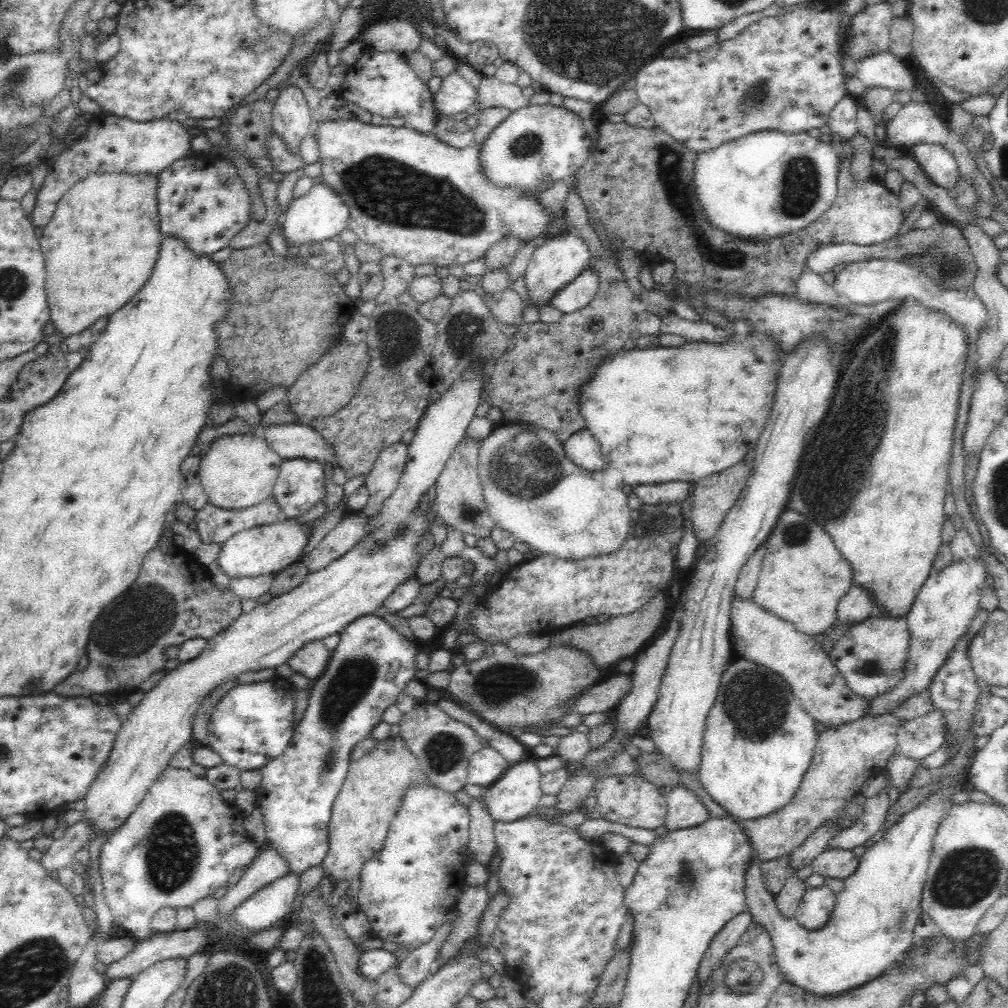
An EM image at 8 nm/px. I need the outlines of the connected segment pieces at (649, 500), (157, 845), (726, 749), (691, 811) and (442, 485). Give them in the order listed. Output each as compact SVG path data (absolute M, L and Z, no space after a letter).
M674 480L660 484L642 484L633 488L644 505L682 504L690 496L690 482Z
M166 767L156 777L152 786L146 791L142 802L138 805L135 812L132 812L132 814L128 816L128 820L126 820L118 830L115 830L101 846L98 858L98 872L100 872L106 904L110 907L115 924L117 926L122 926L124 930L128 930L128 932L132 934L132 938L140 941L148 939L153 934L150 924L157 911L166 907L172 907L173 909L192 907L197 900L214 894L219 886L222 886L224 882L227 882L228 878L232 875L233 870L236 870L238 867L246 868L252 862L253 857L258 854L258 846L256 846L251 835L244 829L245 814L242 810L238 809L234 803L224 801L220 797L220 791L220 789L214 788L204 776L196 777L190 774L188 769L184 768Z
M742 658L729 663L724 671L717 698L710 710L700 763L699 781L708 796L717 802L730 817L740 820L759 820L788 806L808 772L817 744L816 724L800 707L789 685L775 672Z
M678 783L667 794L667 818L664 826L672 830L693 828L707 822L711 814L706 805L686 785Z
M464 438L454 448L454 452L448 458L436 484L436 497L434 506L447 526L462 534L472 534L478 540L488 538L492 530L496 528L496 521L490 516L485 498L483 486L479 478L479 440Z

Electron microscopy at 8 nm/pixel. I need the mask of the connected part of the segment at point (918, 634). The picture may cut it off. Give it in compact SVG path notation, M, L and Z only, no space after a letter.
M980 554L968 560L954 560L942 570L929 572L912 606L905 614L910 629L910 652L904 668L906 677L893 692L872 699L869 715L880 716L889 713L912 694L929 689L930 681L936 676L935 672L980 610L980 598L986 589L986 576L988 569Z

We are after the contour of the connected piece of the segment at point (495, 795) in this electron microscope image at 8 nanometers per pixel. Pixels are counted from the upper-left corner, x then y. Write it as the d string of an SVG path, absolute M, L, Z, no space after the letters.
M537 759L522 760L511 764L510 768L499 778L497 782L485 786L482 794L486 809L494 821L515 822L534 812L538 801L542 796L540 788L540 769Z

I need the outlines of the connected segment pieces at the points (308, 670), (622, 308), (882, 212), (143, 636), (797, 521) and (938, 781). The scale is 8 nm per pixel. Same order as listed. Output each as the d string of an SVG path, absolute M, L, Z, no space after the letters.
M322 640L308 642L288 660L288 666L294 674L300 674L312 681L316 681L328 666L331 651L329 651Z
M604 254L600 261L594 261L594 259L592 259L590 266L597 271L600 278L596 296L584 308L580 308L579 311L571 312L570 314L564 314L556 322L550 324L542 324L541 322L523 322L521 325L514 328L510 333L511 342L508 351L504 352L502 358L496 362L490 378L490 388L488 388L489 404L492 407L495 406L500 409L502 421L515 422L516 424L523 423L527 424L527 426L532 426L533 428L548 430L548 432L555 435L556 440L562 445L568 438L570 438L570 436L572 436L572 434L574 434L574 432L580 432L580 430L584 430L586 427L586 419L582 416L582 413L580 413L580 392L582 392L582 386L584 386L586 382L590 382L590 379L588 378L596 372L596 368L600 366L602 360L606 360L608 356L620 352L620 349L622 349L625 343L634 335L635 321L633 321L632 316L635 310L636 295L634 295L634 291L628 286L623 274L618 270L612 256Z
M852 157L839 158L837 198L834 205L805 229L810 237L821 245L856 244L857 246L877 246L896 237L903 223L903 213L897 196L872 173L864 180L855 178L850 171Z
M173 531L170 533L169 537L165 537L161 535L160 542L158 542L158 546L156 548L152 548L150 552L144 557L139 575L137 579L134 581L134 584L125 590L120 598L115 599L112 603L106 606L106 610L102 611L102 614L98 616L98 620L92 624L92 632L90 632L90 638L88 638L88 646L86 646L86 654L88 654L89 663L87 667L82 671L74 671L72 675L70 675L59 684L56 684L56 687L53 689L54 693L60 694L62 696L74 697L75 695L92 695L94 698L101 696L103 693L114 690L114 692L118 692L118 690L122 690L122 694L130 695L134 690L139 689L139 686L142 682L146 681L154 672L159 671L164 667L166 661L169 659L168 656L164 653L164 650L170 646L179 646L186 640L194 638L194 637L202 637L205 639L212 638L216 636L219 632L222 632L223 628L226 628L230 623L234 622L241 614L241 602L242 600L238 598L230 589L225 593L222 593L219 589L214 586L214 583L210 581L210 575L208 575L208 568L203 568L198 563L196 564L196 568L190 572L190 568L186 570L186 572L178 572L182 566L178 566L176 564L176 552L178 550L182 550L182 547L177 546L174 541L172 541L171 537L173 536Z
M790 508L782 512L766 541L766 556L751 598L766 612L792 623L798 632L812 637L825 634L838 623L838 603L853 585L852 565L824 527Z
M956 752L954 756L950 756L946 762L936 768L929 782L935 787L913 810L906 812L896 824L884 831L882 838L867 848L859 858L854 872L848 878L843 879L842 890L835 893L835 907L830 920L822 929L809 931L800 926L794 918L782 915L773 896L766 890L759 862L750 858L744 873L746 906L749 908L748 912L750 912L753 924L759 924L770 935L777 964L784 980L816 995L841 993L871 981L906 954L912 946L914 930L923 912L922 892L927 879L930 856L932 856L934 836L954 806L952 796L966 785L967 770L974 756L973 752Z

